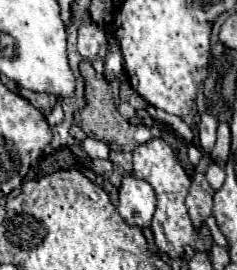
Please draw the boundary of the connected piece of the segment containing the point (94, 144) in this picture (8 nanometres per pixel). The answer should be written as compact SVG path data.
M88 137L88 139L84 139L84 151L86 151L92 159L96 159L96 157L100 157L100 159L108 159L108 151L110 151L110 149L108 149L106 143Z

